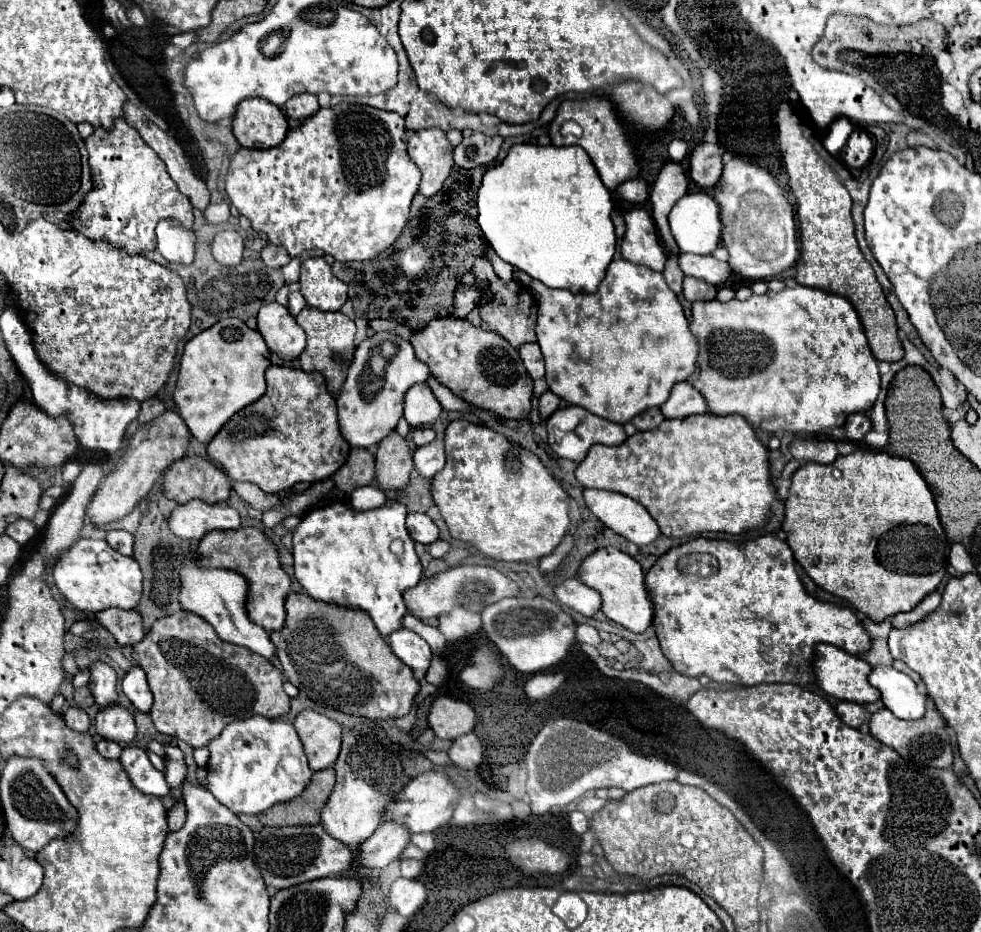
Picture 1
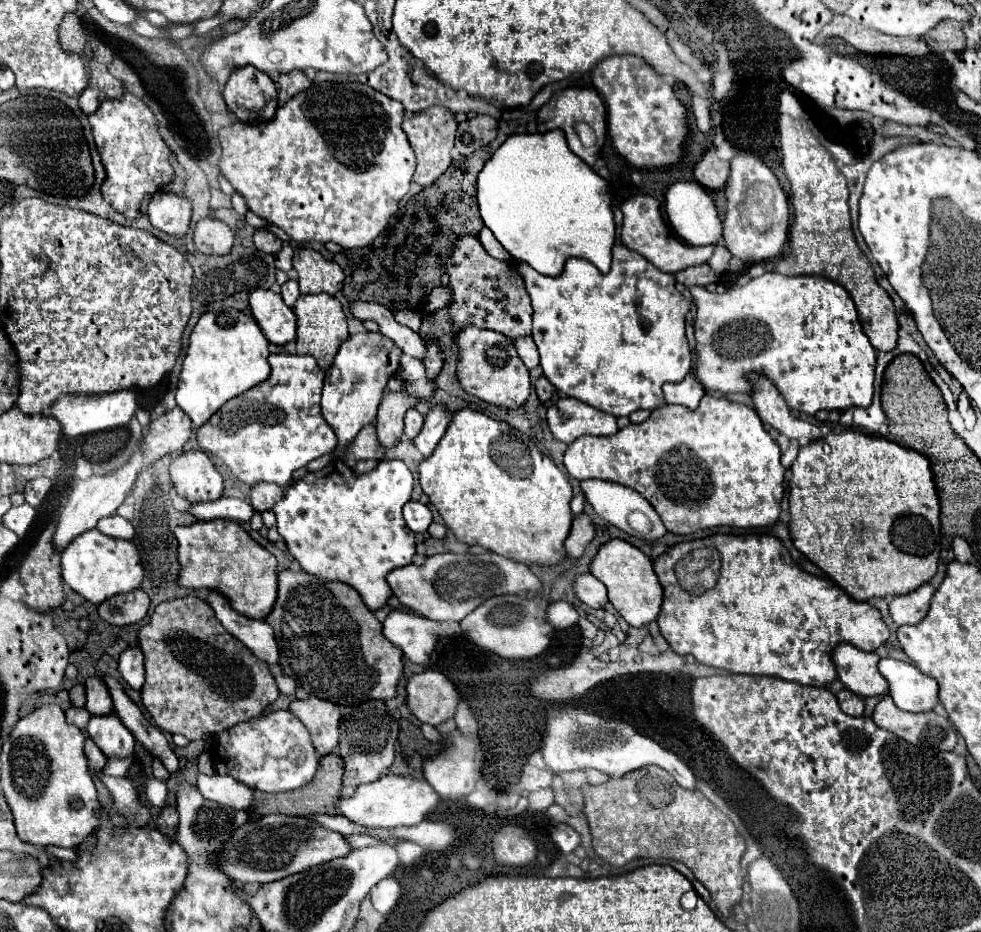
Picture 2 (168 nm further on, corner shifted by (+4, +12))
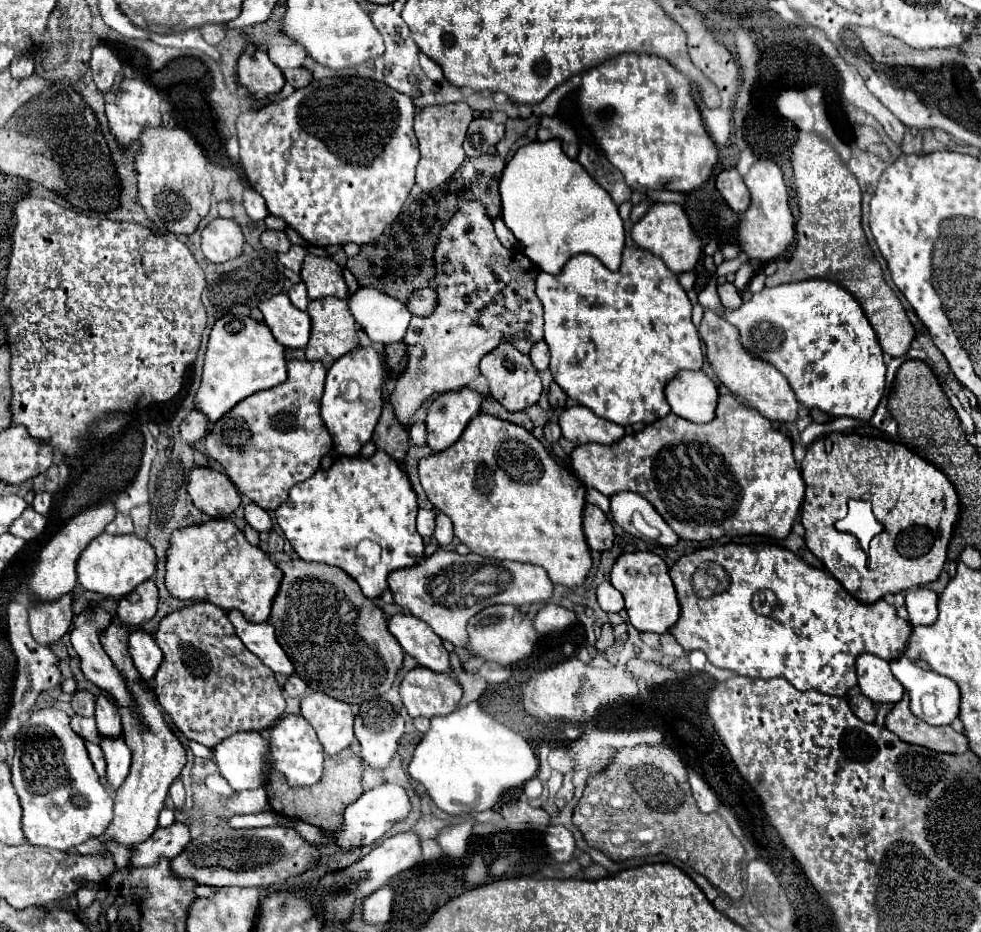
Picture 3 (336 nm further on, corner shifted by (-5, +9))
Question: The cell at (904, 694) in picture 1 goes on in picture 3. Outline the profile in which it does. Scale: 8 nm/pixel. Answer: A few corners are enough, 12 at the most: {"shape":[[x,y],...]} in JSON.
{"shape":[[905,655],[891,673],[909,693],[915,717],[949,725],[959,715],[955,681],[913,665]]}

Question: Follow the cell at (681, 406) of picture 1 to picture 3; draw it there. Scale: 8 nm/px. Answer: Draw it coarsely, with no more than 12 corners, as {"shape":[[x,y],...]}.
{"shape":[[683,371],[665,387],[675,415],[715,417],[719,393],[703,371]]}

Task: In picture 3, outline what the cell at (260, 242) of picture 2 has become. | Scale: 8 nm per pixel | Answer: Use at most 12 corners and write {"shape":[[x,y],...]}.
{"shape":[[285,231],[261,233],[265,249],[285,253],[291,247]]}

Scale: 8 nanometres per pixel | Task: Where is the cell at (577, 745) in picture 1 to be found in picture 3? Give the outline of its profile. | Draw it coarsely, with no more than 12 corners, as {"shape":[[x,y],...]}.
{"shape":[[689,773],[691,791],[703,813],[715,811],[717,795],[697,775]]}

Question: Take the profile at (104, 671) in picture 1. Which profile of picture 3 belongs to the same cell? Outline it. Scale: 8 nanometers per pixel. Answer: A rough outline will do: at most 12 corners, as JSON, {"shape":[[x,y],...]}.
{"shape":[[105,693],[97,697],[95,719],[101,735],[123,731],[121,715]]}

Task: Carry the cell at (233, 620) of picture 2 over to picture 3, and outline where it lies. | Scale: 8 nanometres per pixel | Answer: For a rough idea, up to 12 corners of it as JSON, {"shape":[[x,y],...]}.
{"shape":[[229,611],[239,639],[275,673],[295,671],[271,623]]}

